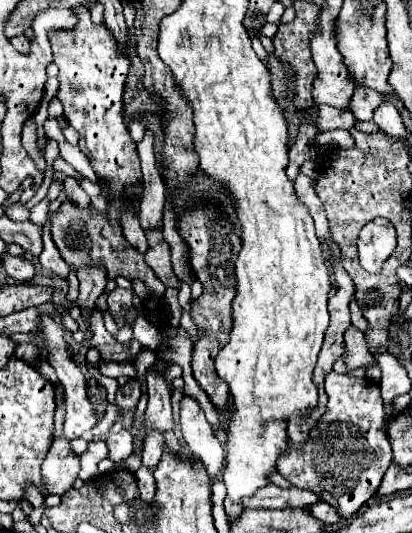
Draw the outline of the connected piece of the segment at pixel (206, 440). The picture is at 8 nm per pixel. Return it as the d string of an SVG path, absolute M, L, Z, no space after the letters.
M183 396L181 400L181 430L193 456L201 460L211 478L217 478L223 472L225 450L211 424L207 422L199 402L191 396Z

